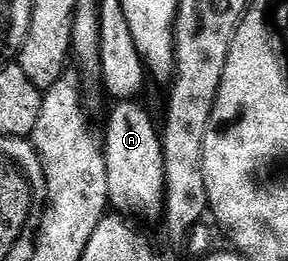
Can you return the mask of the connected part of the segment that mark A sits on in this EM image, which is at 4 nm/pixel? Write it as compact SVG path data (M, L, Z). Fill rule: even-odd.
M137 100L119 101L113 107L106 133L104 129L109 208L123 215L161 214L166 199L166 160L159 126L154 125L145 106Z

